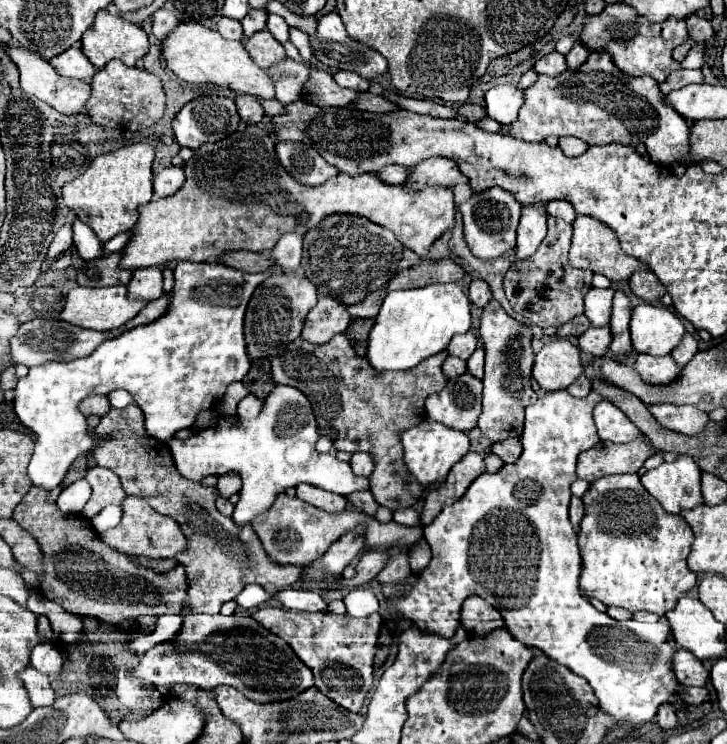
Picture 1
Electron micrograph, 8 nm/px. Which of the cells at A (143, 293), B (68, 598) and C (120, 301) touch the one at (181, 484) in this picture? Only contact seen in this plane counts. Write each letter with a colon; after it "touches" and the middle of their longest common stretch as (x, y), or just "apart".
A: apart
B: touches (186, 584)
C: apart

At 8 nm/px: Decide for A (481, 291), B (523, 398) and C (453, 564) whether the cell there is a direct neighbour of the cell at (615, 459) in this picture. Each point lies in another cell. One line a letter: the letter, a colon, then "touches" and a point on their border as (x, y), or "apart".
A: apart
B: apart
C: touches (598, 444)

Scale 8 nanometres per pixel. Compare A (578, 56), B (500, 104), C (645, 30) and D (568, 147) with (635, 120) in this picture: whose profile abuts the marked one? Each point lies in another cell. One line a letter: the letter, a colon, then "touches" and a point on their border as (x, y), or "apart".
A: touches (581, 64)
B: touches (519, 110)
C: touches (624, 71)
D: touches (576, 137)

